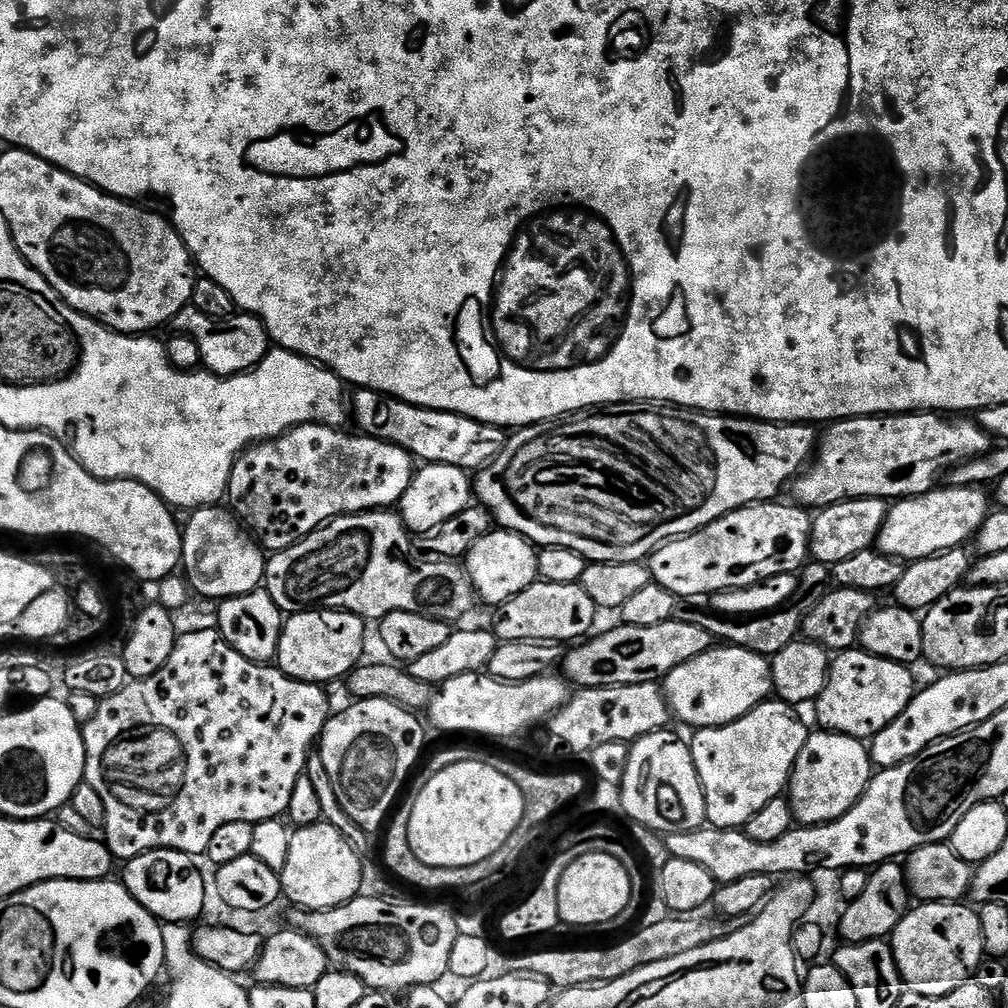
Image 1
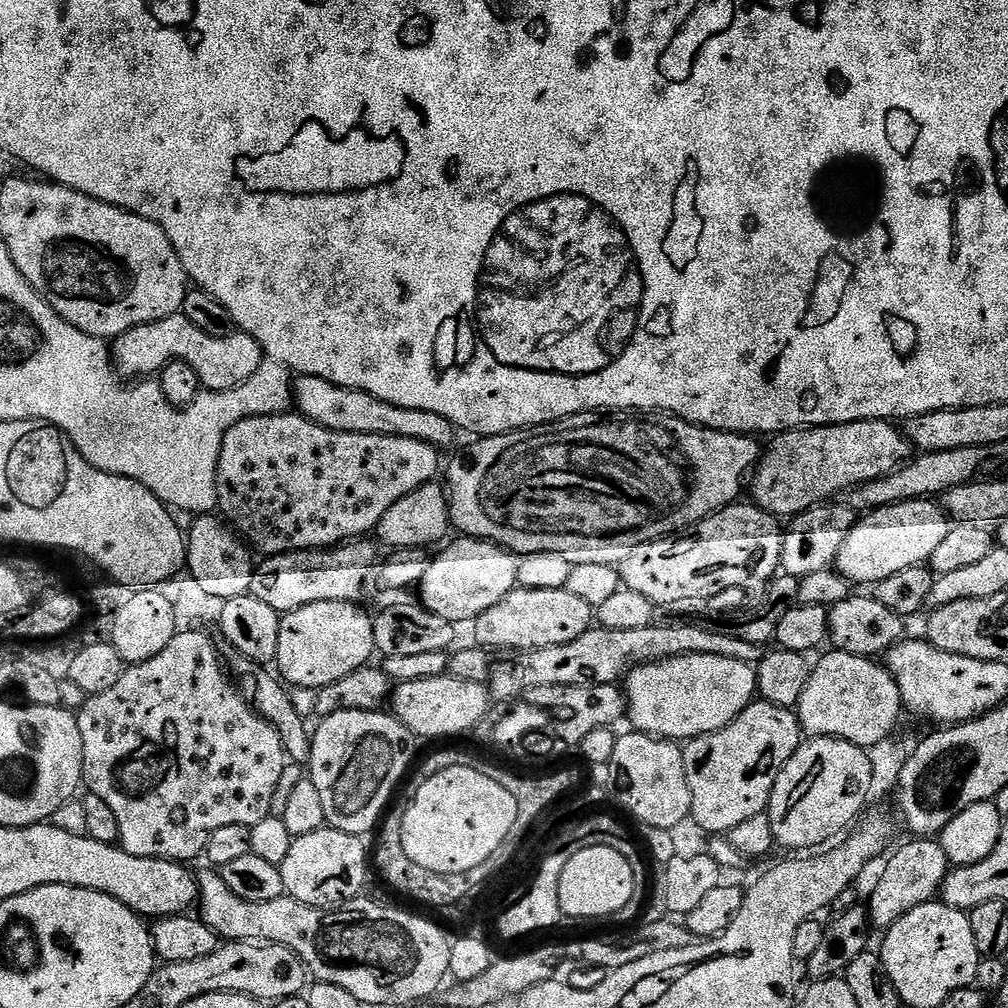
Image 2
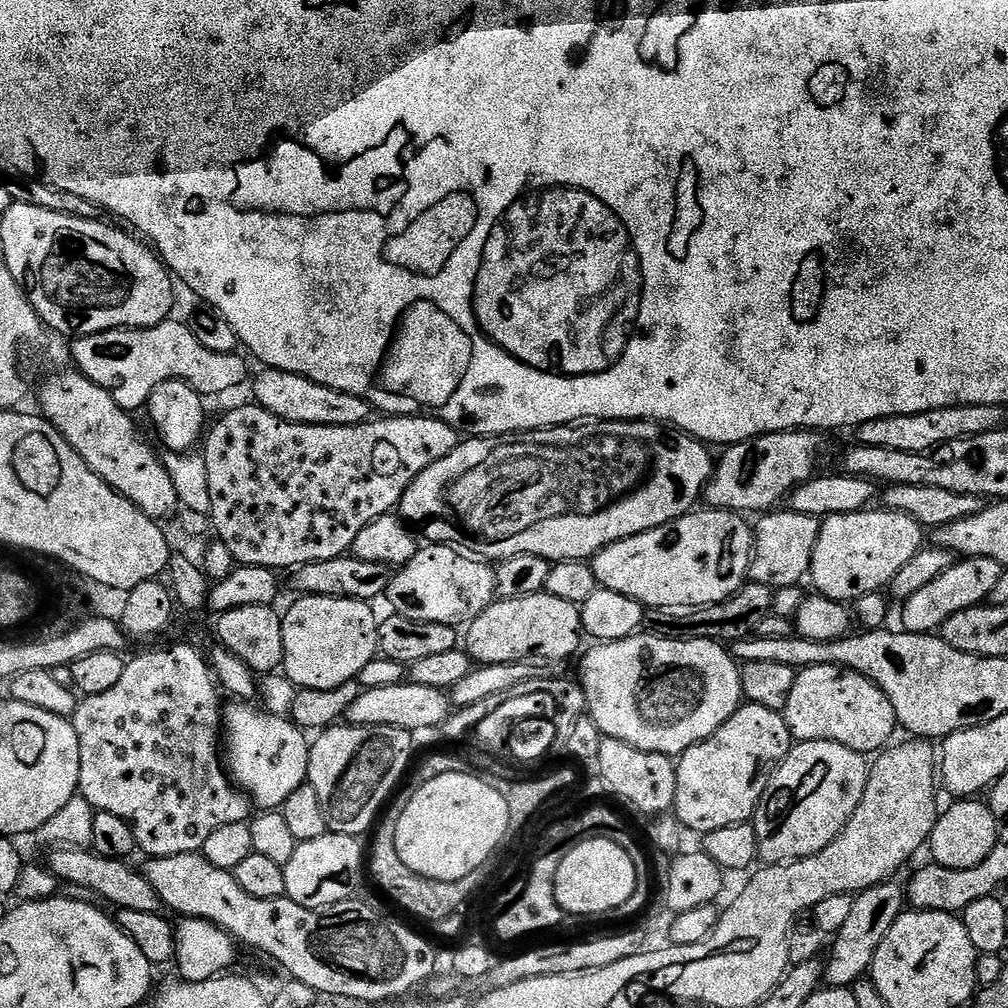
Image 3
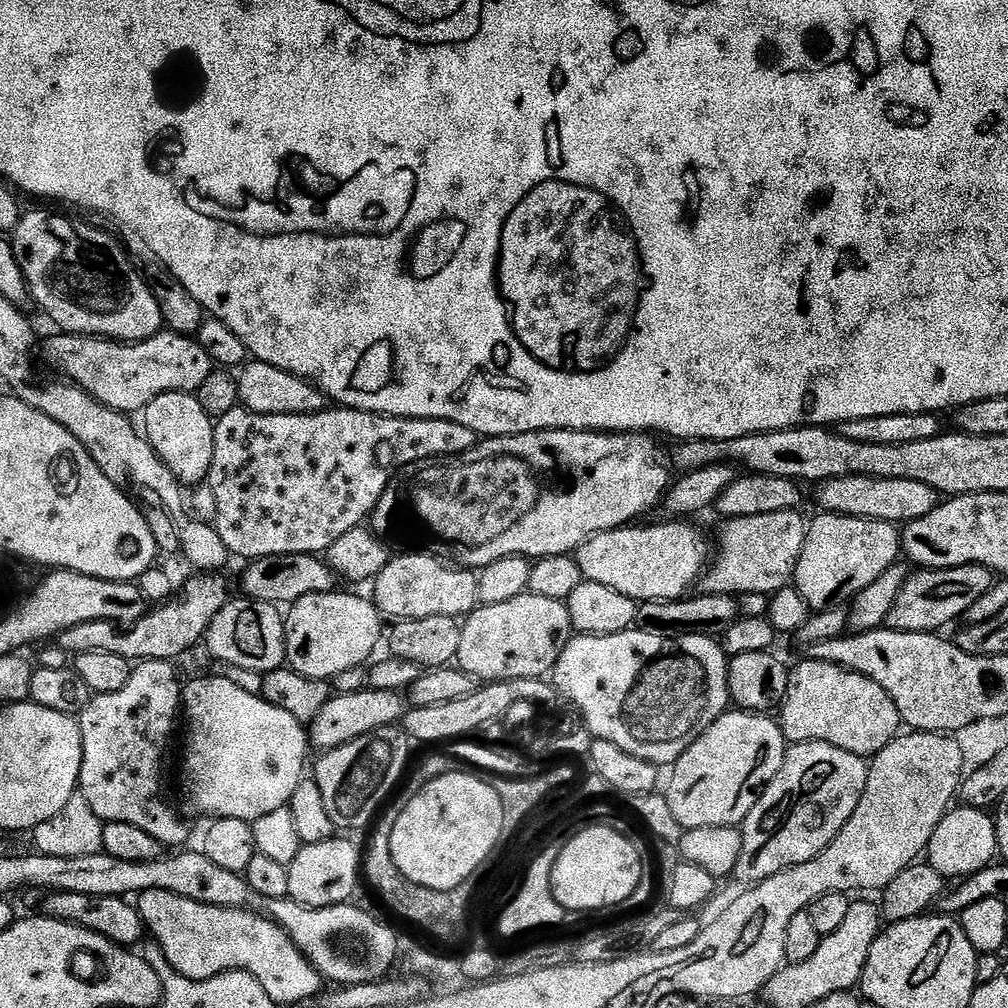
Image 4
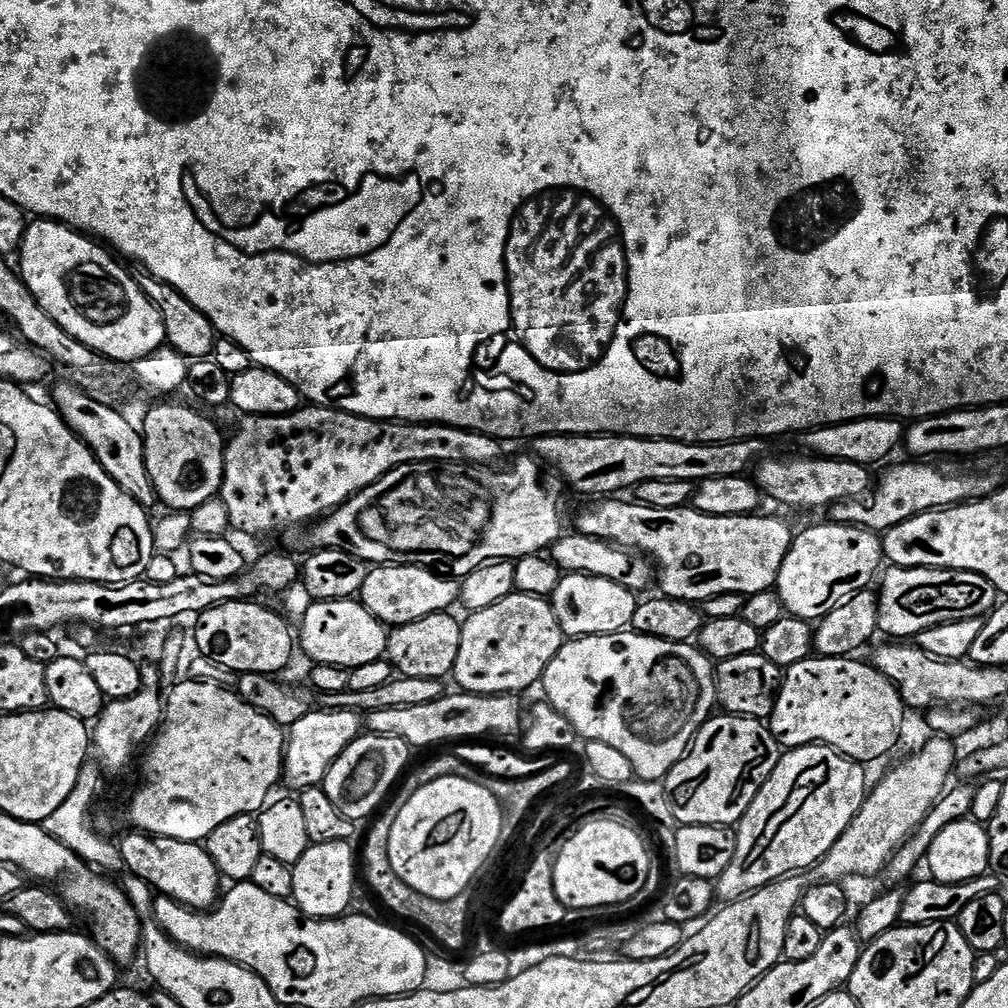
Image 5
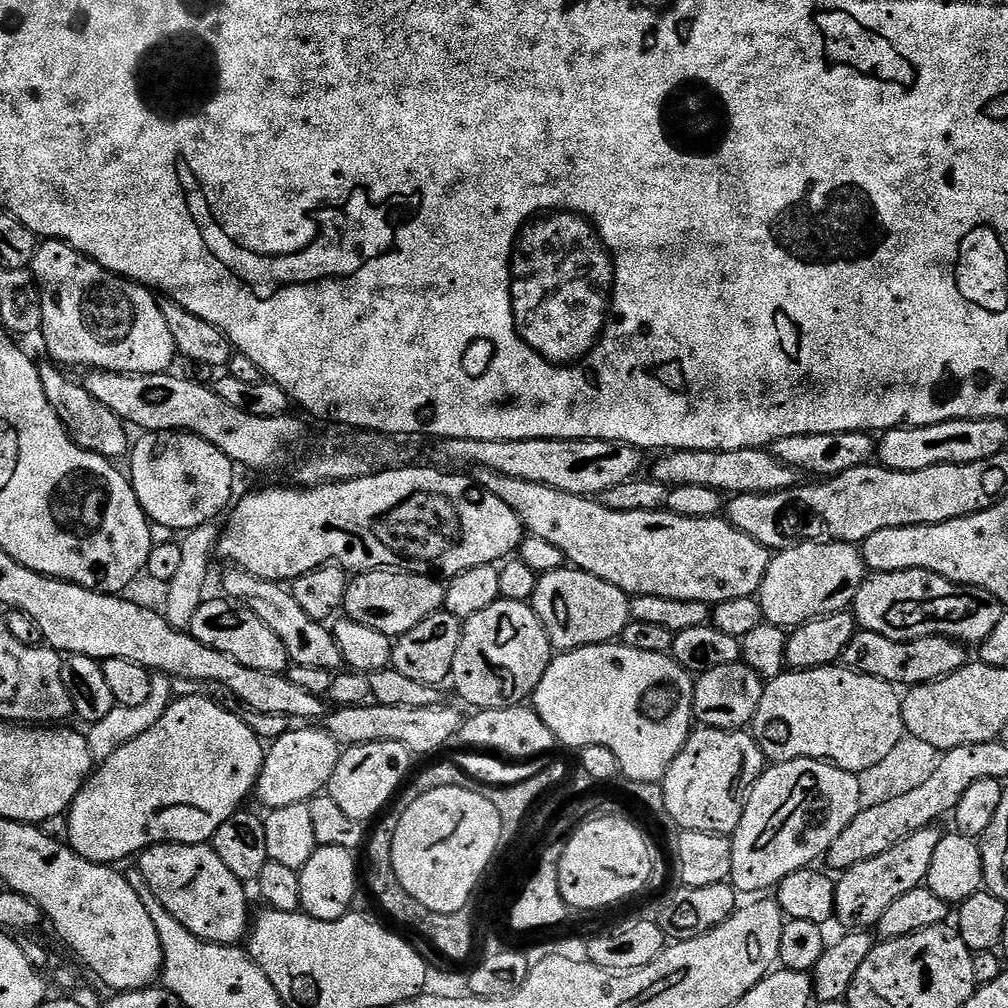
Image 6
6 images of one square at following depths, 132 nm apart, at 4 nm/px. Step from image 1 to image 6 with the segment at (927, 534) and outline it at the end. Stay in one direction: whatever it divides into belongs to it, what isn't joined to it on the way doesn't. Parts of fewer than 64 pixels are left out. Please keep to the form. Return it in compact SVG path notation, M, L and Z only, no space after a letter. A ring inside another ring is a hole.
M805 542L802 544L794 544L790 548L777 551L775 555L768 561L768 569L766 574L762 578L760 583L760 591L758 593L758 599L760 602L760 609L764 615L767 623L778 626L785 630L791 630L799 626L799 624L805 624L808 620L817 620L819 616L830 616L834 612L843 612L855 601L858 590L862 586L862 582L866 578L866 569L864 566L864 557L861 549L854 544L845 544L843 542Z

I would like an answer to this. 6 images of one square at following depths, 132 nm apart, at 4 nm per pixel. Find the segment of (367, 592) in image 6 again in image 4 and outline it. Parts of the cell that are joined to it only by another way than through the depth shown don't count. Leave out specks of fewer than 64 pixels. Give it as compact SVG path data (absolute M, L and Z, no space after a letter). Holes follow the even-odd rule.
M432 554L404 555L408 556L393 555L386 570L382 570L374 581L374 603L385 617L393 616L396 622L435 616L464 618L480 604L480 581L475 571L453 566Z

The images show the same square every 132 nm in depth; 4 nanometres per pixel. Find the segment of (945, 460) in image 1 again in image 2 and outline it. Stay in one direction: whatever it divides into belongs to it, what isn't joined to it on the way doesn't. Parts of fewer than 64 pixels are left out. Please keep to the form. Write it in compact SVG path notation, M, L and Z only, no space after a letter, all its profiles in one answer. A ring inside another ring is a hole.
M863 420L862 422L850 422L849 424L827 424L821 428L793 428L787 432L781 432L771 437L772 445L769 448L763 449L762 455L750 476L750 492L752 488L752 496L750 496L751 503L756 507L761 508L763 512L769 512L771 516L777 518L795 518L802 515L806 510L816 507L818 504L831 501L833 498L841 492L841 494L847 493L853 488L857 488L860 484L870 482L874 478L882 478L886 474L890 474L894 469L901 467L909 459L910 445L901 429L897 427L895 423L886 420Z

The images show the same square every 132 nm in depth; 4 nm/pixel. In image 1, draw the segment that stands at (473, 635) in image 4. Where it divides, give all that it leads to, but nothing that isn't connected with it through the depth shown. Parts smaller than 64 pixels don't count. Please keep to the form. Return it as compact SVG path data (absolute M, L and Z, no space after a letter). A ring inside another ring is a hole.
M545 580L535 582L526 590L522 590L522 594L499 605L495 612L494 635L500 642L509 640L538 640L541 642L572 640L568 642L576 642L587 637L593 631L593 629L591 630L592 623L595 622L596 615L598 615L596 603L578 582L559 584Z

